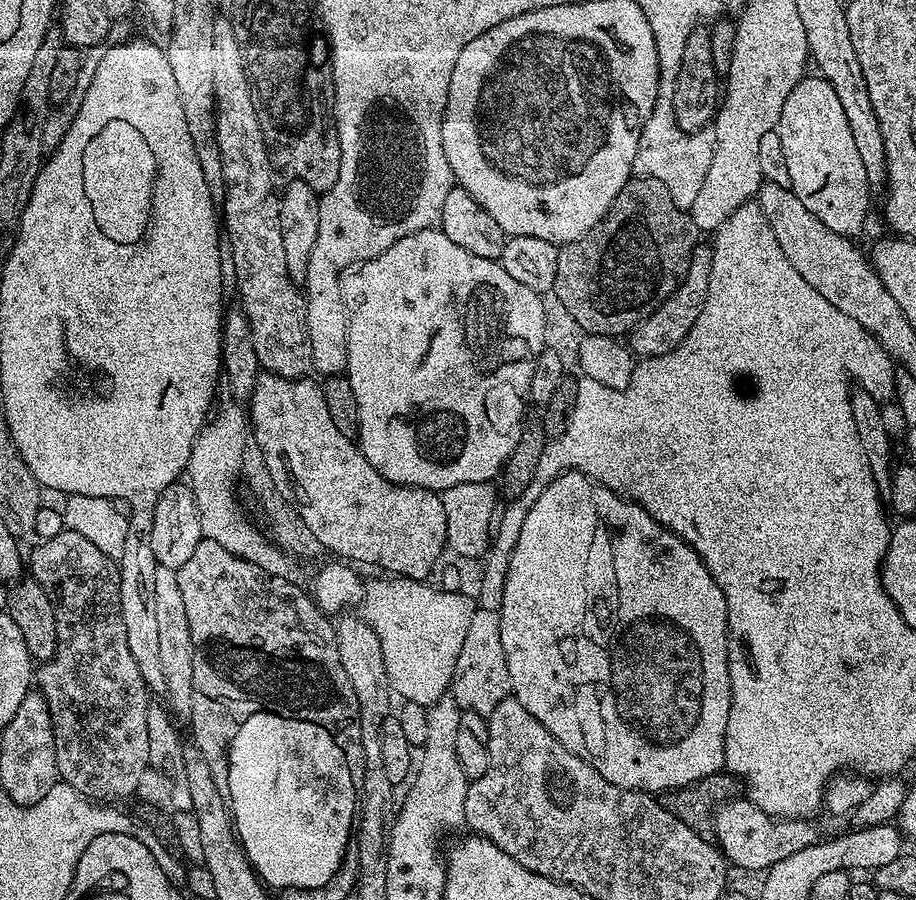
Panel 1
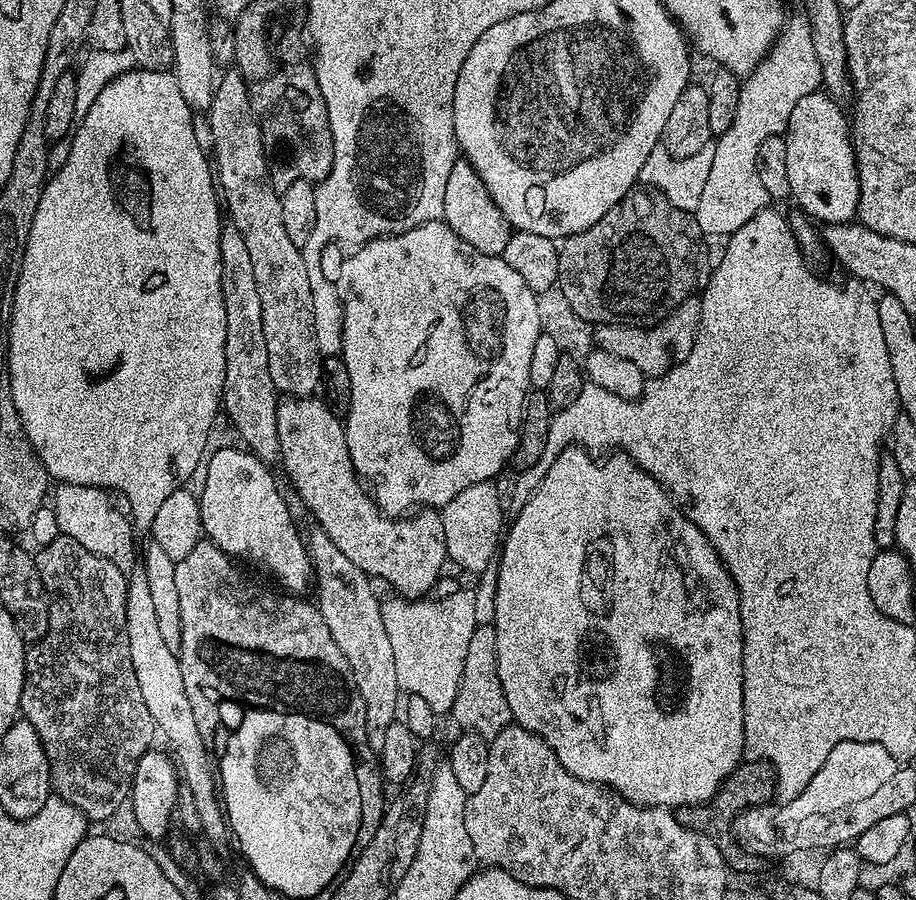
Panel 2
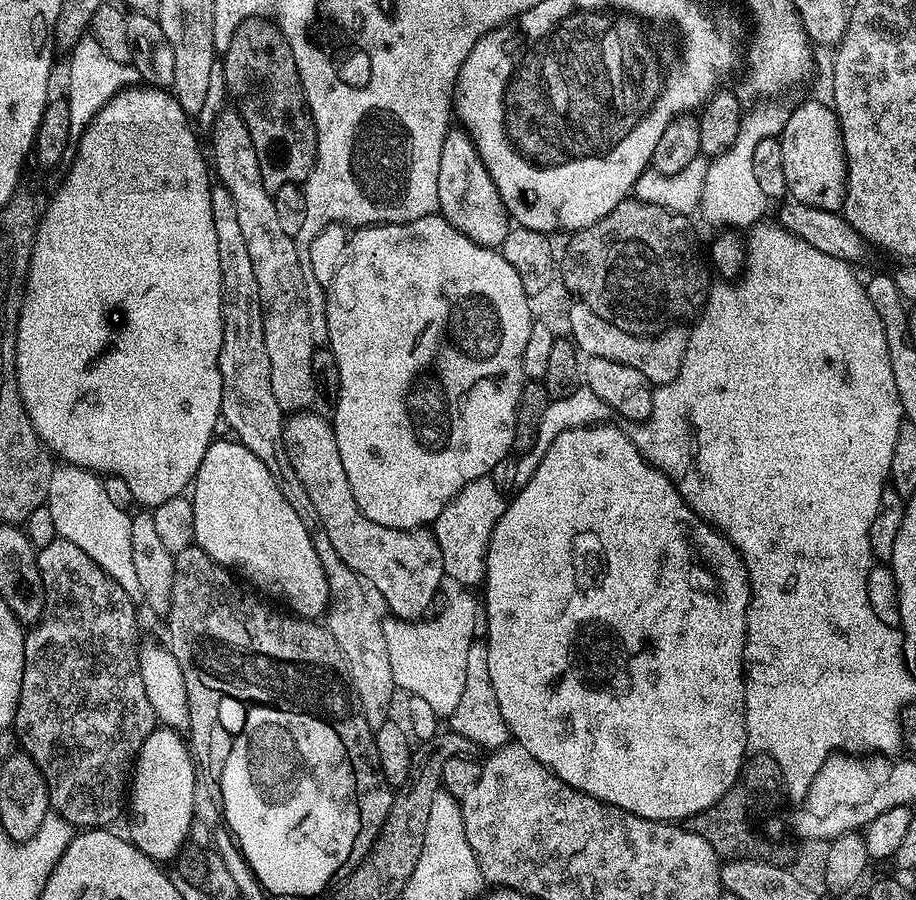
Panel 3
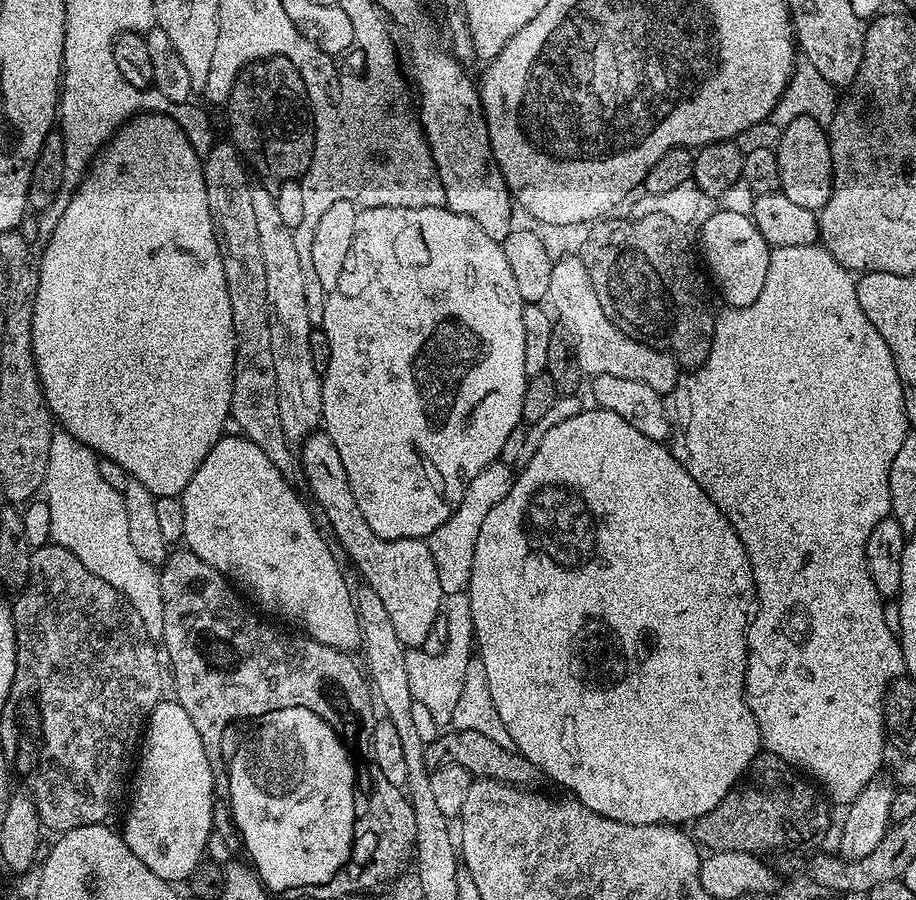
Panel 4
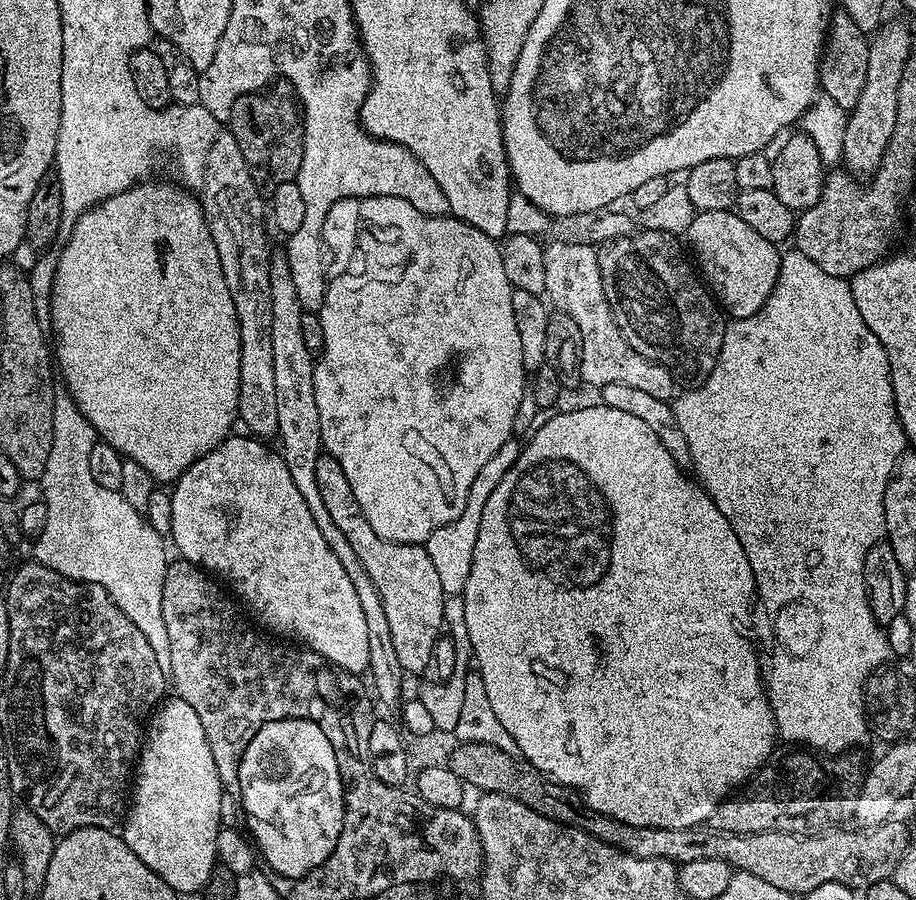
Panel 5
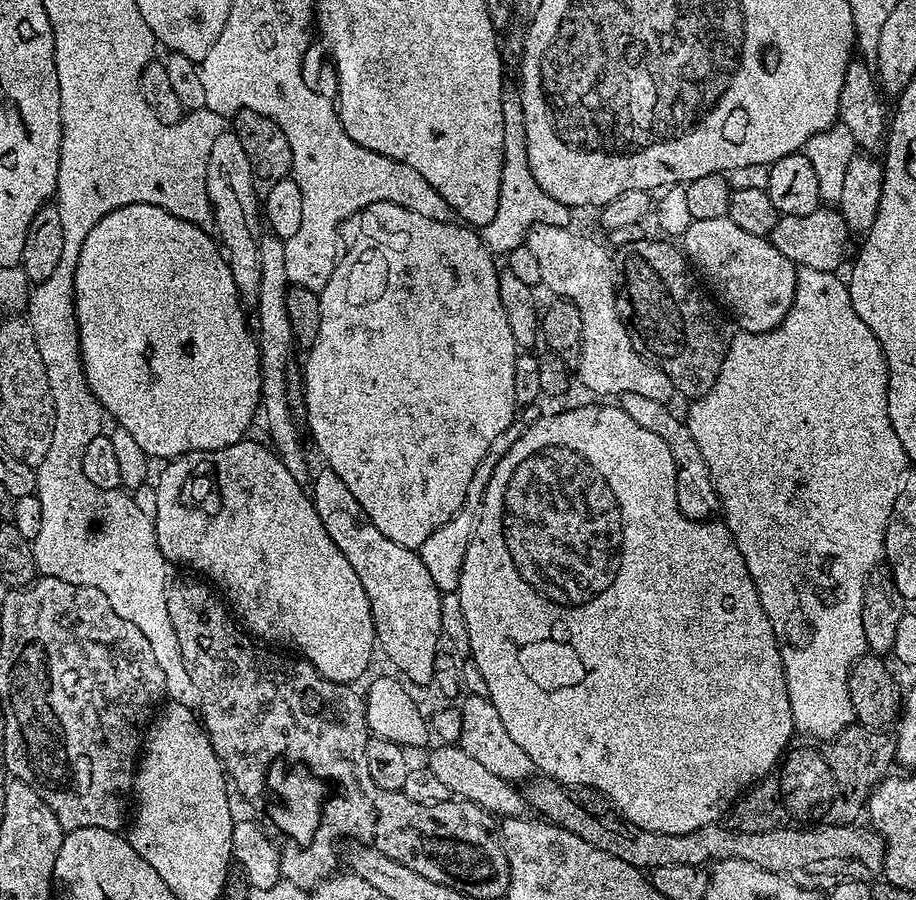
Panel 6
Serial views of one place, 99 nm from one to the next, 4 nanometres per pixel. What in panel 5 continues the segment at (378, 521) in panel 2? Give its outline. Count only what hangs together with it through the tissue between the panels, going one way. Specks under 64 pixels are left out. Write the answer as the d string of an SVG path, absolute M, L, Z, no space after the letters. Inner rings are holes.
M321 454L318 458L318 491L322 494L322 503L330 514L330 519L342 530L342 534L350 541L354 554L366 566L366 574L370 574L370 582L378 586L378 594L382 598L382 607L386 609L386 622L390 622L390 638L394 638L394 650L398 653L398 662L405 673L424 672L432 660L432 651L436 648L436 639L445 627L444 601L446 594L442 590L442 582L430 562L430 554L419 544L389 544L378 538L374 530L370 530L370 522L366 522L366 514L362 514L362 506L358 506L358 498L354 498L354 490L350 490L350 482L346 482L346 474L342 474L342 466L333 456Z

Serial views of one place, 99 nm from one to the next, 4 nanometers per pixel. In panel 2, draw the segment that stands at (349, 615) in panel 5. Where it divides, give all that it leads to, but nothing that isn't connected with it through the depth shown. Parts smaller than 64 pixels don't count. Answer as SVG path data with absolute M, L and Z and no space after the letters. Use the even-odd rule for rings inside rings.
M240 446L220 448L214 452L207 457L206 467L203 469L204 489L199 489L198 492L203 535L218 545L228 556L239 558L241 561L253 560L254 563L261 564L266 571L273 572L280 579L281 589L292 594L304 594L307 588L309 591L314 584L312 559L308 557L305 537L296 529L296 524L292 521L292 512L288 509L275 478L272 477L273 469L259 460L254 453Z

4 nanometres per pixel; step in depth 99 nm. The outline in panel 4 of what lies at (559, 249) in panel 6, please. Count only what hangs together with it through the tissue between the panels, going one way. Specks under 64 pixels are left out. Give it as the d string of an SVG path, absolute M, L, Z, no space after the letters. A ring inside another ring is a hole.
M579 255L564 256L561 260L559 257L553 263L547 303L558 317L559 323L571 334L576 347L576 361L585 377L611 374L614 378L646 382L646 386L651 386L661 394L674 390L682 375L677 357L663 348L654 348L643 340L630 338L622 330L618 330L618 326L614 326L610 318L606 318L606 310L602 310L594 294L594 286L590 286L590 276L586 274L586 266L580 261Z

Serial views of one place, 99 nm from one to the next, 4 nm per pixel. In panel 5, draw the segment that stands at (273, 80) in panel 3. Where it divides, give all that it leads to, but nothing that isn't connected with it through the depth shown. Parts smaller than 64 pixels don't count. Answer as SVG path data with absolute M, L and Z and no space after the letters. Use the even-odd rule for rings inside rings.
M291 91L251 92L240 96L228 112L226 128L232 131L235 151L246 158L246 166L252 175L252 181L261 193L270 194L282 182L296 179L302 166L304 149L304 126L302 112Z

